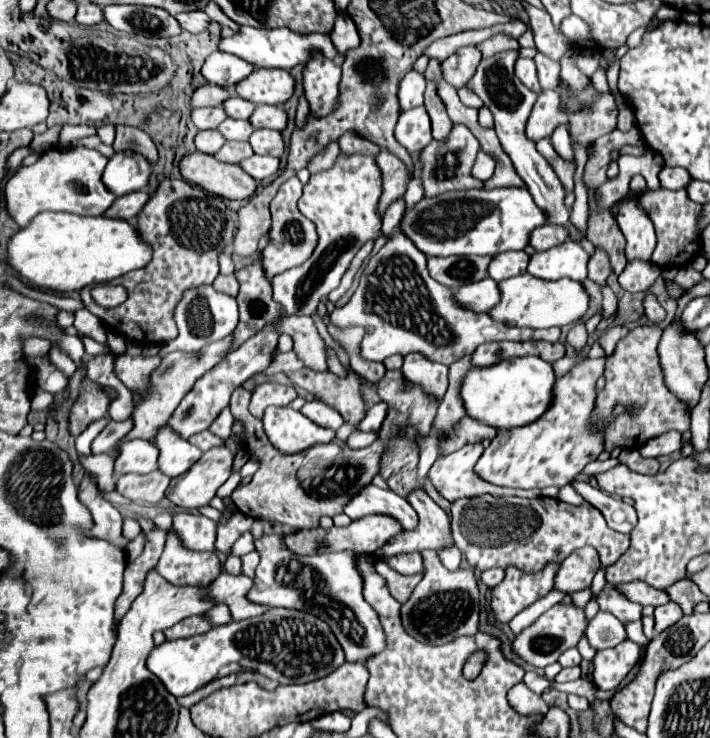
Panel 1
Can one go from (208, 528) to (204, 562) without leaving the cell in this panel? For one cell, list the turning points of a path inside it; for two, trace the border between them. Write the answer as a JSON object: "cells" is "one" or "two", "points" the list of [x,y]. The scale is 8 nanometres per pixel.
{"cells":"two","points":[[171,529],[174,532],[176,532],[176,534],[178,534],[178,536],[182,539],[183,545],[187,547],[188,550],[215,552]]}

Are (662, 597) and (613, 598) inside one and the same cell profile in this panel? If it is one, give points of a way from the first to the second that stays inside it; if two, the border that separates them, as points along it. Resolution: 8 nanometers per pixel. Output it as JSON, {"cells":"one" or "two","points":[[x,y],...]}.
{"cells":"two","points":[[619,586],[619,589],[623,592],[623,595],[627,596],[627,599],[644,606]]}

